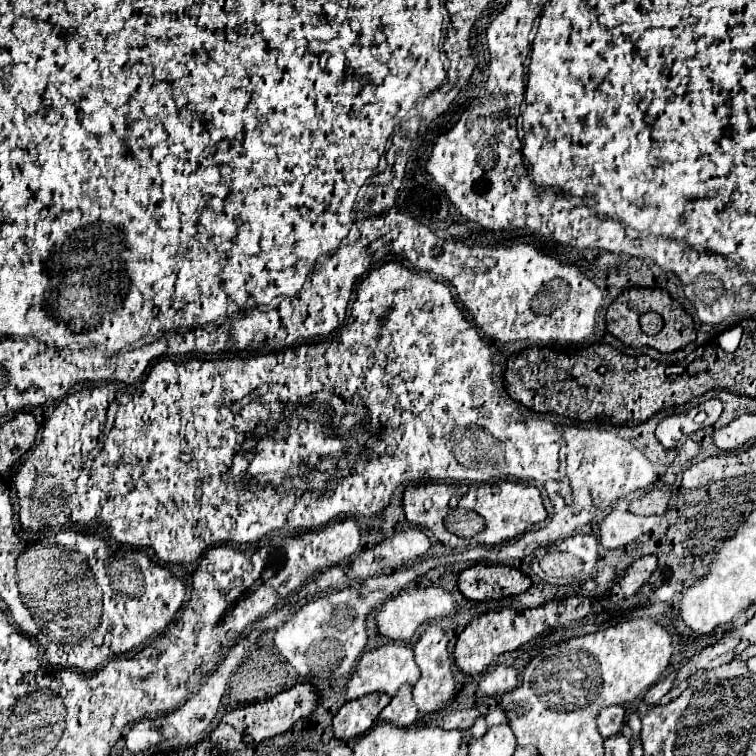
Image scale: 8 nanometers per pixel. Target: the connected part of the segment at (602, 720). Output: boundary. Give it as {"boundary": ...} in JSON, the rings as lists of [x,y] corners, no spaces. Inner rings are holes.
{"boundary":[[[624,706],[602,708],[602,712],[598,714],[598,732],[602,734],[602,738],[610,738],[622,730],[624,714],[626,714]]]}

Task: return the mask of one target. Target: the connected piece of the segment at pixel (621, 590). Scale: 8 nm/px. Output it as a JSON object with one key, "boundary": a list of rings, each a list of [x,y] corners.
{"boundary":[[[642,556],[632,562],[626,576],[612,588],[612,596],[616,598],[628,598],[634,596],[652,576],[656,570],[656,556]]]}

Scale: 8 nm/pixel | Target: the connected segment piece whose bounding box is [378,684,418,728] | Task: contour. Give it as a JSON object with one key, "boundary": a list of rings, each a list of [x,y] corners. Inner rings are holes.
{"boundary":[[[406,684],[396,692],[392,702],[380,712],[378,720],[390,722],[390,724],[400,726],[400,728],[408,728],[414,724],[416,716],[418,716],[418,710],[416,710],[416,704],[412,700],[412,686]]]}

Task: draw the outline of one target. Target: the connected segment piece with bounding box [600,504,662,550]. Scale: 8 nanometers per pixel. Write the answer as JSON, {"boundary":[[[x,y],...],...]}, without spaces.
{"boundary":[[[618,506],[600,524],[600,544],[608,550],[630,544],[642,534],[650,532],[662,516],[636,516],[628,506]]]}

